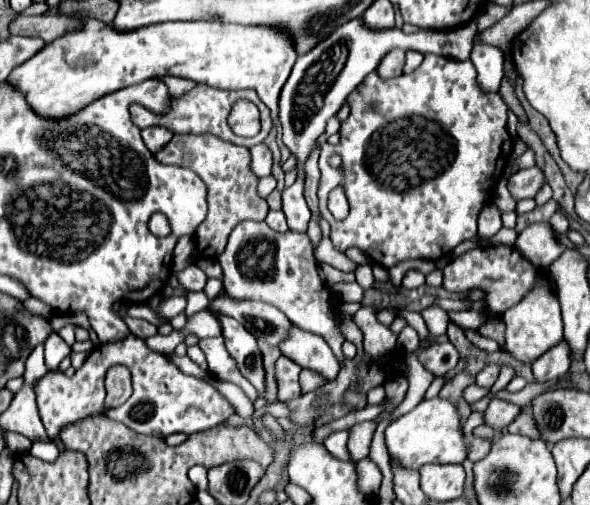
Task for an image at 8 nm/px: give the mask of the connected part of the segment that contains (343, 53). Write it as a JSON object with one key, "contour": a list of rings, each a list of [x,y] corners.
{"contour":[[[362,18],[350,20],[342,28],[334,30],[326,40],[316,44],[310,52],[300,56],[292,68],[288,82],[280,94],[280,124],[282,124],[282,140],[298,156],[298,180],[282,192],[282,212],[286,216],[288,228],[294,232],[306,232],[310,222],[310,208],[306,206],[302,188],[304,188],[304,172],[302,164],[312,150],[316,138],[324,132],[328,118],[332,118],[346,102],[348,94],[372,72],[378,68],[380,60],[394,48],[400,50],[418,50],[422,54],[432,52],[452,60],[468,60],[472,50],[472,38],[476,34],[476,20],[464,24],[454,30],[420,30],[414,34],[404,34],[398,28],[368,28]]]}

